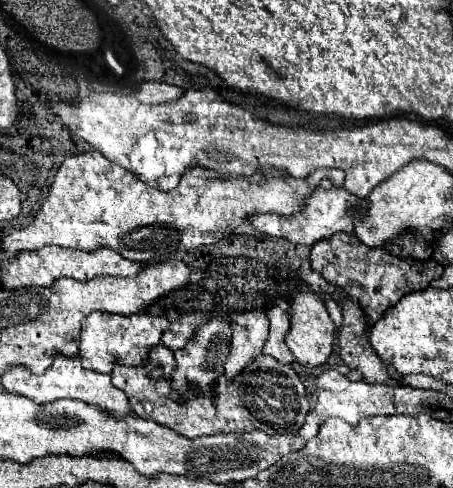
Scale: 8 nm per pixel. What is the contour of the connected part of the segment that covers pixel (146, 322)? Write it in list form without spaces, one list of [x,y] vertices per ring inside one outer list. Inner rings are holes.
[[[92,312],[80,330],[80,360],[84,368],[96,370],[100,374],[110,374],[112,364],[124,366],[144,366],[150,350],[160,342],[162,334],[170,328],[170,322],[164,316],[152,314],[130,314],[118,316],[108,312]]]

